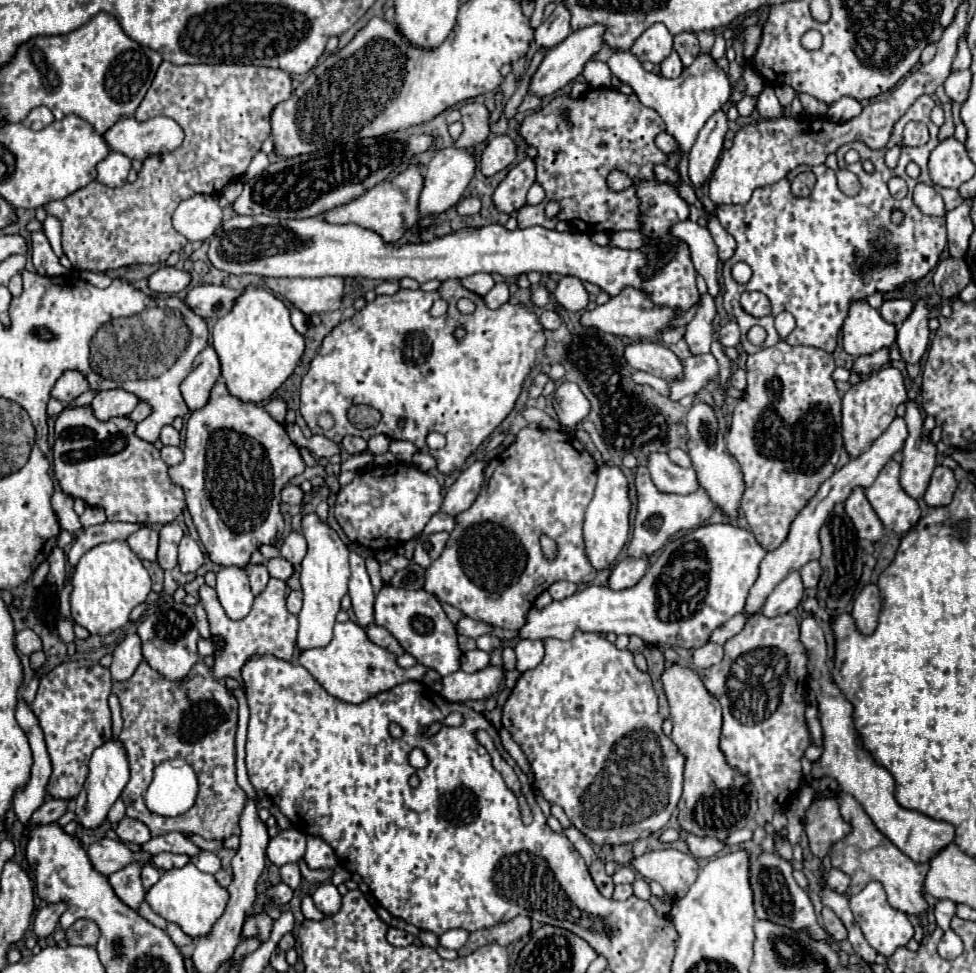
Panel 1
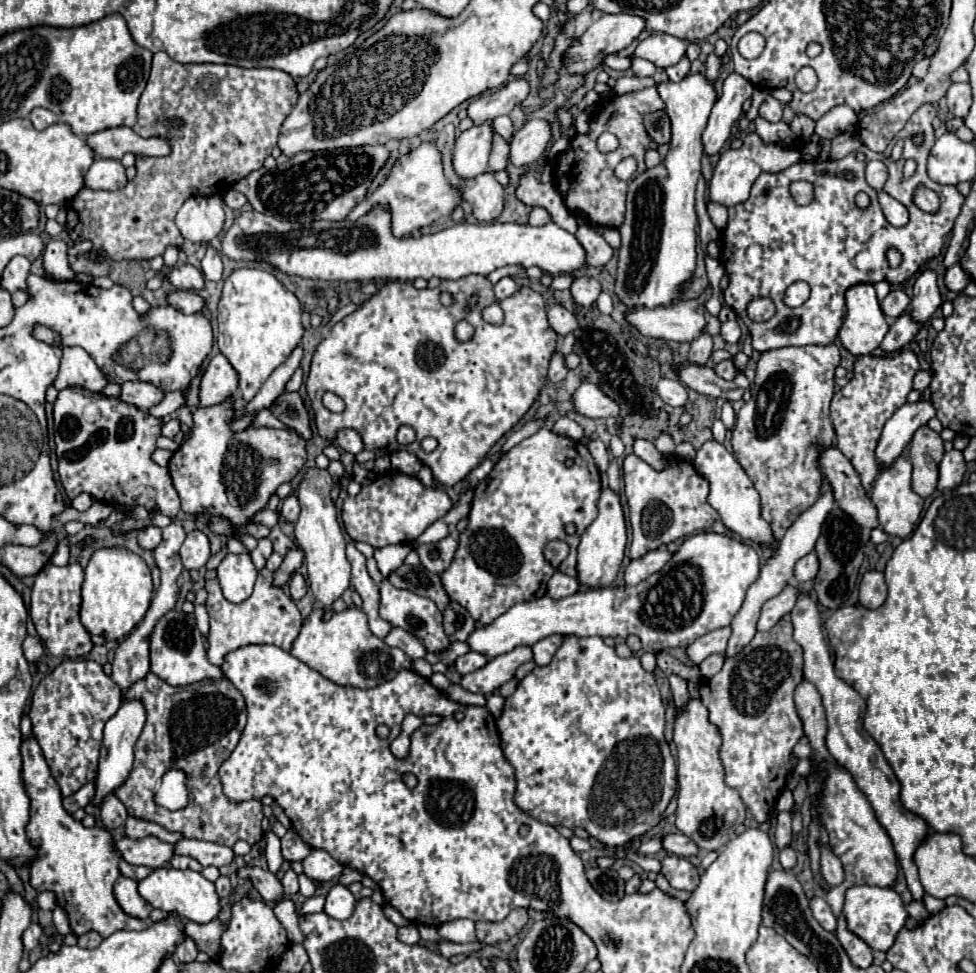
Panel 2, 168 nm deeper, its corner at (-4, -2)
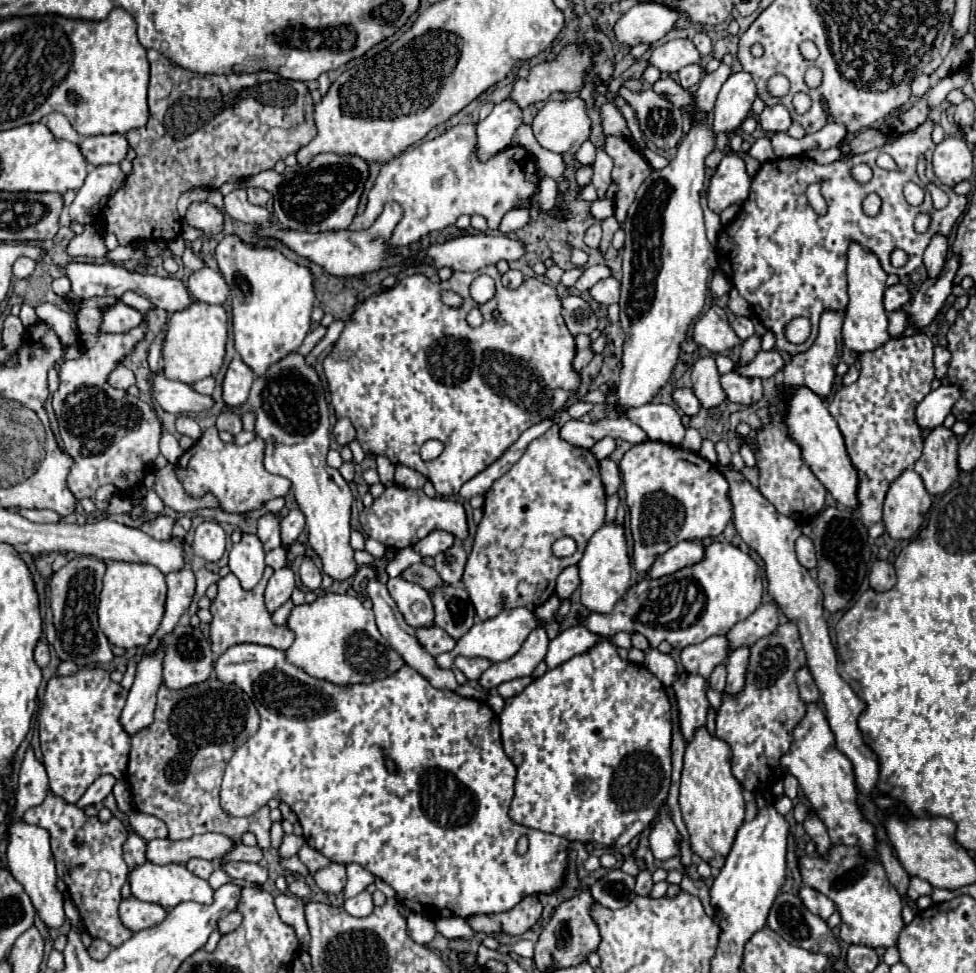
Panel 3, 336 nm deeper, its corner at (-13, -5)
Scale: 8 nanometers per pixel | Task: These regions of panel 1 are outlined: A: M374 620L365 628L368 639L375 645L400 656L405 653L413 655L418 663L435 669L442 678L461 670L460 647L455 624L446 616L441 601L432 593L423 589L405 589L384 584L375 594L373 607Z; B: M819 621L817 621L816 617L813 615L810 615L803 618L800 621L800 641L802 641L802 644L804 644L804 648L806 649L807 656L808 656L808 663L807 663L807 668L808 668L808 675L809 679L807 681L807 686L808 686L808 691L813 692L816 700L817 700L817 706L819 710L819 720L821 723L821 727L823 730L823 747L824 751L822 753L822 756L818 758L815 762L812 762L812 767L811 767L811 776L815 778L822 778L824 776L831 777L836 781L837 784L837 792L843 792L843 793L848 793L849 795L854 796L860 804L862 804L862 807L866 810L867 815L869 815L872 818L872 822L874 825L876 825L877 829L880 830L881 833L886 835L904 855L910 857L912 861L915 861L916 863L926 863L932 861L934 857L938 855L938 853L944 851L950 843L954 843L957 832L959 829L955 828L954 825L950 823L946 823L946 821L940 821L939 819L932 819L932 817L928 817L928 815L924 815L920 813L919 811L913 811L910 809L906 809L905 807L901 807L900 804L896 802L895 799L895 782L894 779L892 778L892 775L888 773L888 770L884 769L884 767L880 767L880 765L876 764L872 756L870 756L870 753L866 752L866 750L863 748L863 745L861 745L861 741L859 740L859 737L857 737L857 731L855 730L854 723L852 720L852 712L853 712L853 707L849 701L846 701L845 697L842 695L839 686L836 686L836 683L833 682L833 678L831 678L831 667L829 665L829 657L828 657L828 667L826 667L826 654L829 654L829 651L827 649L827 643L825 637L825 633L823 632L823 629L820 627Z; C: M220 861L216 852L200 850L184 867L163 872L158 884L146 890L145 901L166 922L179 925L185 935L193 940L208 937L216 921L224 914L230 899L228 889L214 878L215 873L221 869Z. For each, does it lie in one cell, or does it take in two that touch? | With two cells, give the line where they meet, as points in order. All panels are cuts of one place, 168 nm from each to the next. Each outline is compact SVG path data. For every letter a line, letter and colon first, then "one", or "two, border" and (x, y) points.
A: two, border (373, 623), (385, 628), (405, 651)
B: one
C: two, border (190, 862), (204, 872), (210, 872), (213, 875)

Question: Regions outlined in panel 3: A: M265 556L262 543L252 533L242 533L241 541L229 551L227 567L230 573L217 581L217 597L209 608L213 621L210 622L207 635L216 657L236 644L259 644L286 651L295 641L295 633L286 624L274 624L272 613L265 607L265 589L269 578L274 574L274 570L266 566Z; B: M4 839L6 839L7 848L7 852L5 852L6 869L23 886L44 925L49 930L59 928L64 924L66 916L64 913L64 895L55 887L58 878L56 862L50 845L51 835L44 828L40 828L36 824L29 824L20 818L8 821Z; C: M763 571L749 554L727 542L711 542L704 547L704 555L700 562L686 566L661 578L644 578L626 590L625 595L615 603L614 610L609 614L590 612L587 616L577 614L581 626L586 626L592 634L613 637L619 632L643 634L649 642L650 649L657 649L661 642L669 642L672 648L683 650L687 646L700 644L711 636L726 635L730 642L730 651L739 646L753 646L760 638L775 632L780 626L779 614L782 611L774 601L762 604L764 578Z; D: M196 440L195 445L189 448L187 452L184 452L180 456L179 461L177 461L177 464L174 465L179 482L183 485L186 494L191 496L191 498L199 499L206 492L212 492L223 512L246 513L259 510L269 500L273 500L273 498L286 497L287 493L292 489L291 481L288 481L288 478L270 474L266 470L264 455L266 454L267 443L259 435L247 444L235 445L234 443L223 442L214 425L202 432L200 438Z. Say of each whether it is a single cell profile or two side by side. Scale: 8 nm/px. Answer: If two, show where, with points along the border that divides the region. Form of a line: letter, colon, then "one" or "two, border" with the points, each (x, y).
A: two, border (266, 566), (262, 577), (251, 589), (247, 590), (230, 573)
B: one
C: two, border (761, 604), (746, 617), (738, 621), (725, 634)
D: one

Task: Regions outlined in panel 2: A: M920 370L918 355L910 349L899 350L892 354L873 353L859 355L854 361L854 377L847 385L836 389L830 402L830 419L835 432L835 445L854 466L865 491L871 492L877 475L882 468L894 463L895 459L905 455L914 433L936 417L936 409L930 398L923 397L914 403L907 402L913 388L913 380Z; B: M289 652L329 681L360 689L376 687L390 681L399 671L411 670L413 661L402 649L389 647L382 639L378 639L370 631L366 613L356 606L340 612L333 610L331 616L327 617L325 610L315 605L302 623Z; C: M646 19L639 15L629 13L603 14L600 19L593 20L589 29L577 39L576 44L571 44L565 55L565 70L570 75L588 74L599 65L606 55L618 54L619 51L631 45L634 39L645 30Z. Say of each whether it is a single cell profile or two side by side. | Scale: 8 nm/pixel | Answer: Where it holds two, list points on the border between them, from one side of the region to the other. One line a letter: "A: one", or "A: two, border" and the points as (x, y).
A: two, border (906, 402), (885, 421), (875, 446), (875, 457), (883, 467)
B: one
C: one

